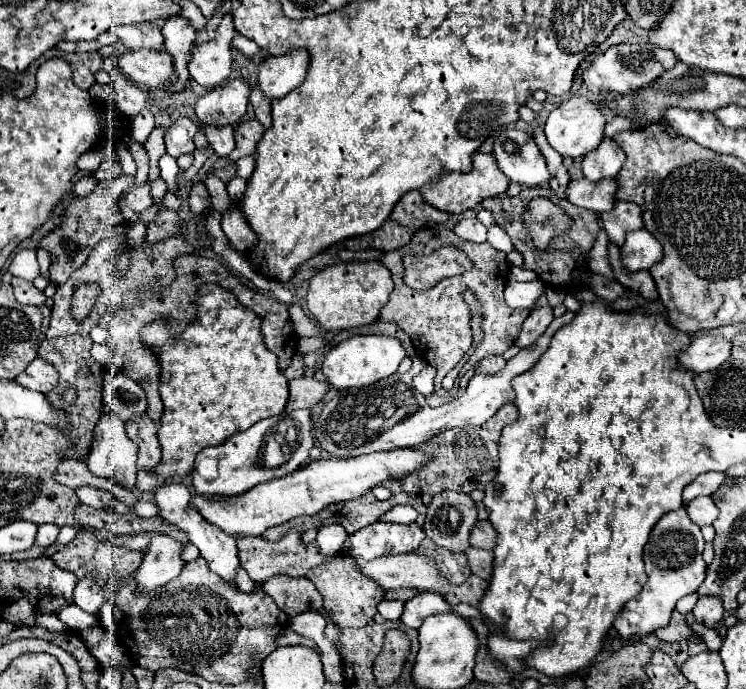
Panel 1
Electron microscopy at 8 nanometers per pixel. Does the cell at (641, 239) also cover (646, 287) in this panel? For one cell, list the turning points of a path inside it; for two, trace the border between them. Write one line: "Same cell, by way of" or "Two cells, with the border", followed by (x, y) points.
Two cells, with the border (621, 247), (620, 250), (623, 265), (626, 266), (626, 268), (630, 270), (630, 272), (650, 271)

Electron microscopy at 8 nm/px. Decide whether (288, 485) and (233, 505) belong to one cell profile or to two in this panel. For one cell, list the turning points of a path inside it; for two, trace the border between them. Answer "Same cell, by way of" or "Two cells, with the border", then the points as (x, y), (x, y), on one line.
Same cell, by way of (260, 501)

